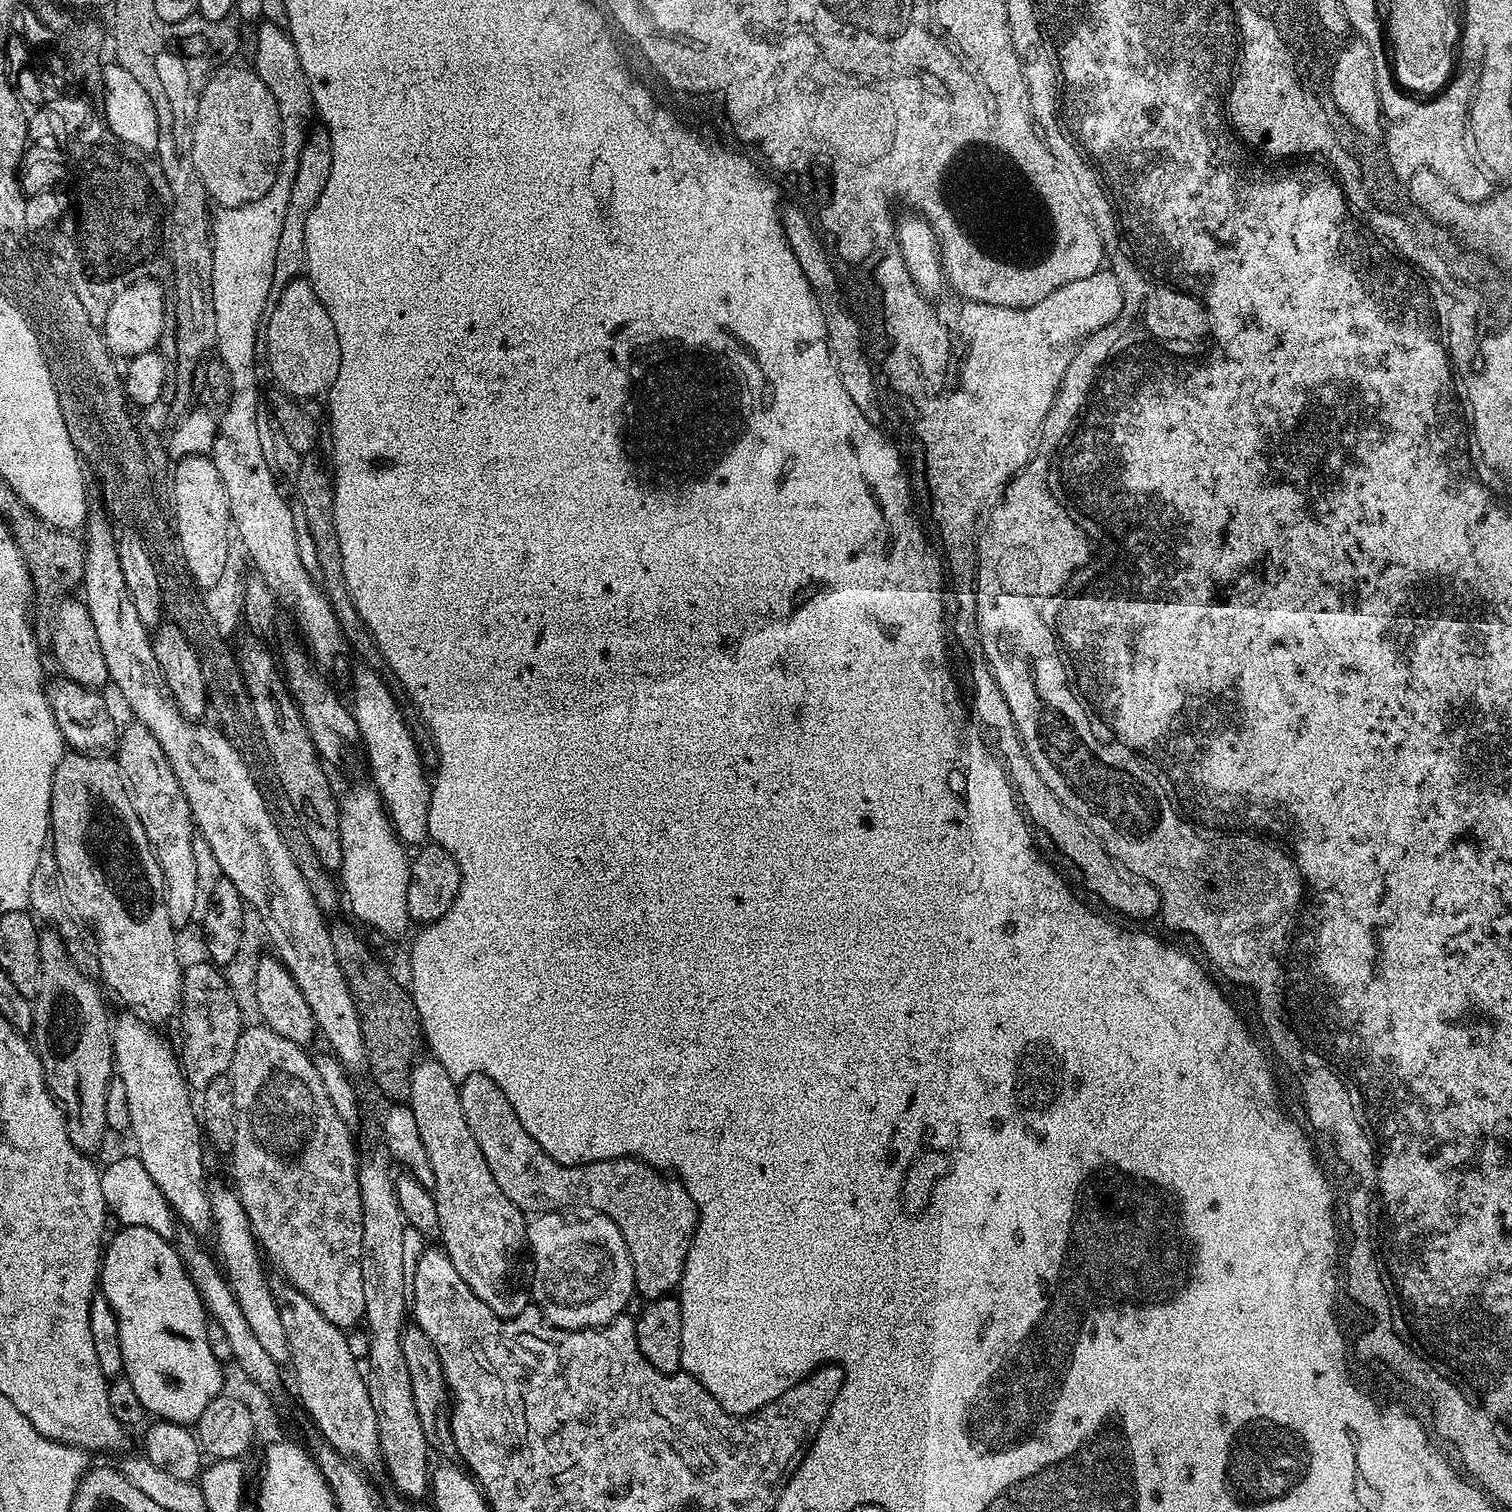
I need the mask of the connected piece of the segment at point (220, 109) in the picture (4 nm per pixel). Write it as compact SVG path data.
M224 70L224 74L220 72L216 76L216 80L220 82L228 80L226 84L216 84L214 88L222 88L222 90L208 90L208 92L218 92L216 96L222 96L220 92L228 92L228 88L234 88L234 102L204 102L202 98L202 106L200 106L200 116L198 123L194 126L194 138L189 150L192 152L196 173L202 180L207 195L217 205L224 207L240 207L259 203L272 188L276 174L278 172L278 164L282 154L282 138L284 131L281 126L281 115L278 114L277 103L274 102L274 96L267 89L266 84L262 82L258 76L250 76L248 72L240 72L240 70Z

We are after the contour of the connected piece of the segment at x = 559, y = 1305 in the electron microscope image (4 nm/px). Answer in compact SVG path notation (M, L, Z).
M561 1210L533 1215L526 1224L526 1248L532 1251L532 1296L535 1307L554 1326L566 1330L603 1328L619 1316L629 1315L632 1299L637 1299L634 1258L622 1238L622 1230L601 1212Z

